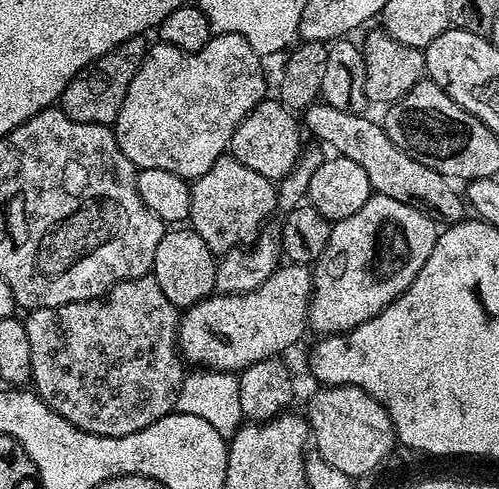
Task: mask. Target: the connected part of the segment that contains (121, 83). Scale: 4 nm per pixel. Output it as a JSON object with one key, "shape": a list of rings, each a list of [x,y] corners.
{"shape":[[[144,36],[127,39],[119,43],[119,47],[107,51],[107,55],[83,67],[83,71],[79,71],[79,75],[75,75],[75,79],[71,79],[71,83],[67,83],[61,92],[59,108],[79,123],[112,126],[119,115],[119,107],[123,107],[127,87],[131,87],[131,79],[135,79],[135,71],[139,71],[143,59],[150,51],[150,42],[145,40]]]}

